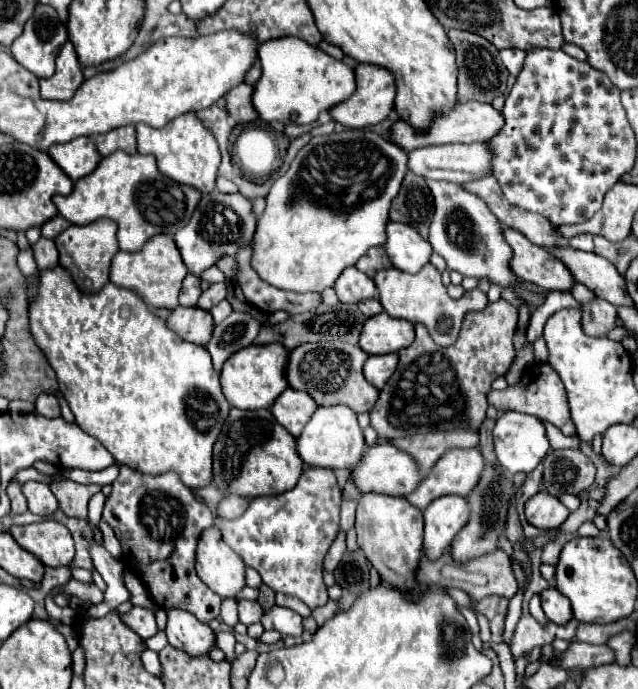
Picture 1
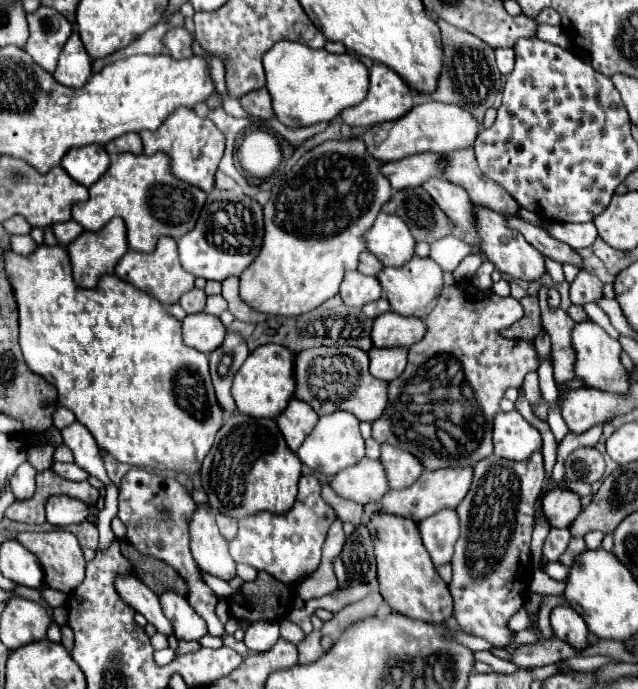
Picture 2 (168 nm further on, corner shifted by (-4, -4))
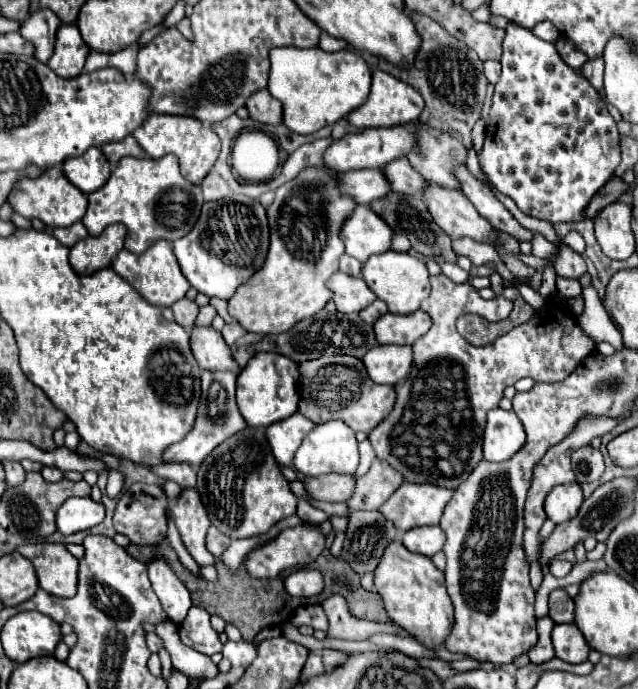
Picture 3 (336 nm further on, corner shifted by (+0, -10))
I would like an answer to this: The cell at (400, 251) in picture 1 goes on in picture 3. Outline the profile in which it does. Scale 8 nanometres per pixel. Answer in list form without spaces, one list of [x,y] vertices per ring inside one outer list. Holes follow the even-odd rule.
[[[357,206],[347,222],[343,222],[339,234],[345,244],[345,254],[359,262],[367,262],[369,256],[391,250],[393,230],[369,206]]]

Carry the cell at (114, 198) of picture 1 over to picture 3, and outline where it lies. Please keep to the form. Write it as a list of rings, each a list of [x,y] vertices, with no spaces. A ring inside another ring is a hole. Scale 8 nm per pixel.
[[[167,154],[159,160],[123,158],[113,168],[107,184],[89,194],[89,206],[87,214],[83,216],[83,224],[93,236],[99,236],[103,228],[113,222],[125,224],[125,248],[129,252],[141,254],[161,238],[173,242],[189,234],[199,218],[201,206],[201,188],[181,176],[179,160],[175,158],[175,154]]]

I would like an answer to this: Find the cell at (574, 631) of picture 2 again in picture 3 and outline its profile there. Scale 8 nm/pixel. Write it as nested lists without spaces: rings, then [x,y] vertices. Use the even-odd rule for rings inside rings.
[[[557,624],[553,628],[555,656],[569,664],[581,664],[587,660],[589,646],[575,624]]]

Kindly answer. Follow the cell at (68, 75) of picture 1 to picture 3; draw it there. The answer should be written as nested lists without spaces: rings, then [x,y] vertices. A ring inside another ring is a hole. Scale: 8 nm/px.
[[[61,24],[57,30],[55,52],[47,64],[61,78],[75,78],[81,74],[89,52],[91,48],[83,42],[77,24]]]

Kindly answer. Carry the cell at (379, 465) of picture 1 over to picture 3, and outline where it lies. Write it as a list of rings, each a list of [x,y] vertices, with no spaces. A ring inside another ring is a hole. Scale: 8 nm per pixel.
[[[325,474],[315,478],[305,478],[305,490],[313,500],[327,502],[347,502],[355,490],[355,478],[345,474]]]

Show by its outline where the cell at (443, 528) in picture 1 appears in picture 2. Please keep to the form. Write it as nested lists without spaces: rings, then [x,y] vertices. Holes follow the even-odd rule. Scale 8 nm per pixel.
[[[445,508],[443,512],[437,512],[435,516],[429,516],[419,522],[423,544],[429,552],[435,568],[445,566],[451,562],[453,546],[459,538],[459,516],[451,508]]]

